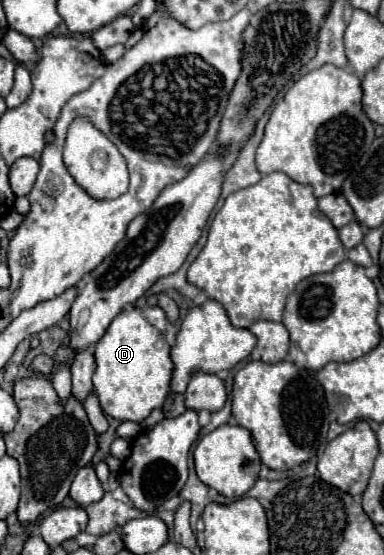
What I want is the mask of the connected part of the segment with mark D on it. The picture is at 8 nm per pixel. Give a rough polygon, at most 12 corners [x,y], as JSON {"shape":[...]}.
{"shape":[[157,305],[121,311],[95,345],[103,413],[141,423],[173,373]]}

